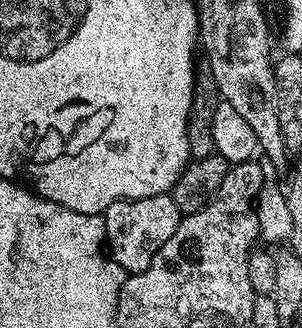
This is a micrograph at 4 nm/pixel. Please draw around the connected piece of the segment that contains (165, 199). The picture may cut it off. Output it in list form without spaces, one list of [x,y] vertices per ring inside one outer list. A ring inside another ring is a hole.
[[[171,194],[140,195],[137,199],[114,201],[114,205],[106,208],[102,218],[107,254],[118,265],[122,265],[128,275],[137,275],[150,269],[162,245],[166,245],[166,241],[174,237],[182,214]]]

